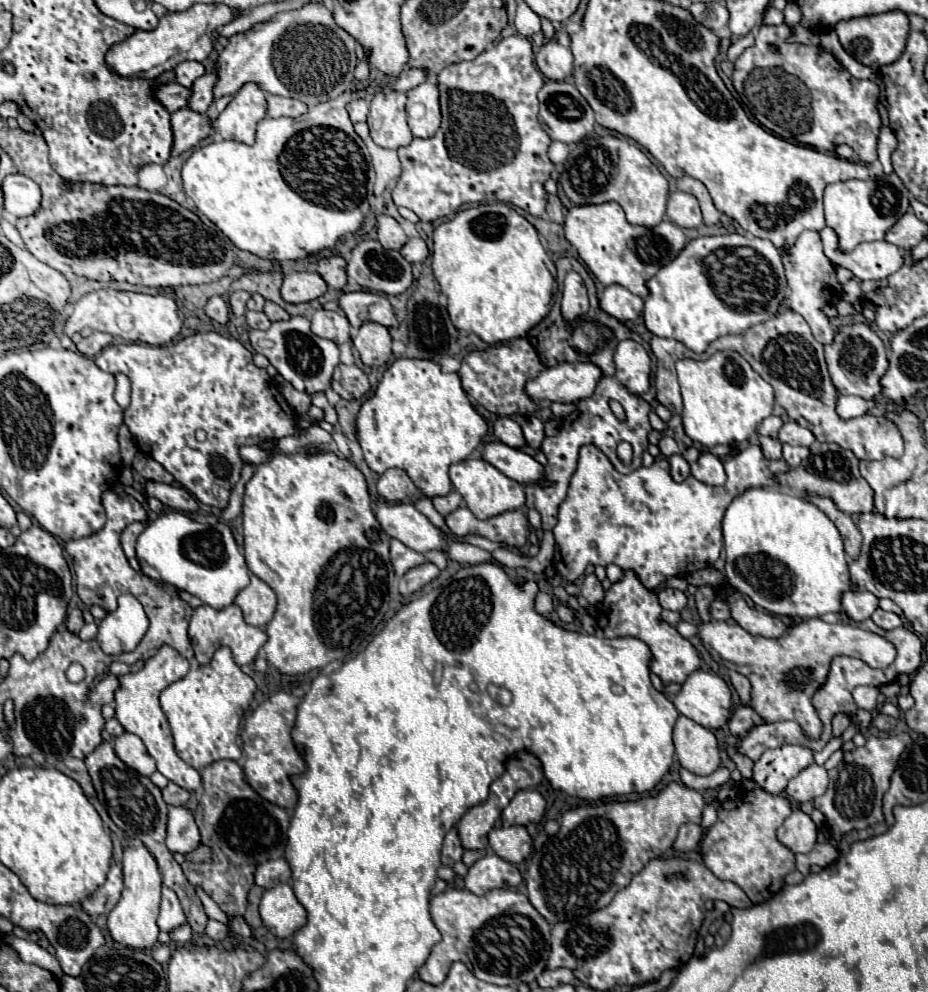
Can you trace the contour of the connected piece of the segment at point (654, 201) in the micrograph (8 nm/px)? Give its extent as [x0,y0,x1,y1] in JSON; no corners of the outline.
[559,136,669,226]

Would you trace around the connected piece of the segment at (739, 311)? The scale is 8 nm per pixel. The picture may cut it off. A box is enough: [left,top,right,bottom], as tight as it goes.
[645,234,787,354]

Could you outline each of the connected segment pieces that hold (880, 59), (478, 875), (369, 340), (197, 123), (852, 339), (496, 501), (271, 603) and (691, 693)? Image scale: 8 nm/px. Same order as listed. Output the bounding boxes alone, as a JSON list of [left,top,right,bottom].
[[835,12,909,70],[465,854,523,894],[353,322,391,368],[171,108,211,156],[825,322,887,400],[449,458,525,520],[235,574,277,628],[673,670,731,730]]

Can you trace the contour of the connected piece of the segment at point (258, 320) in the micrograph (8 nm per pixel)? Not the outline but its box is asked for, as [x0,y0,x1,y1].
[245,310,271,330]

